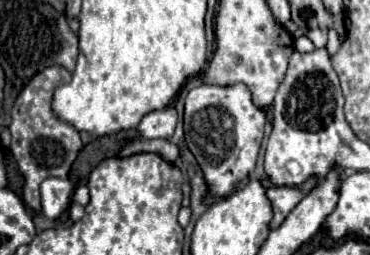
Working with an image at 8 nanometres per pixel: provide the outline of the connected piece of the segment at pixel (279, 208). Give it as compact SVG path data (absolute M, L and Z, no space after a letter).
M271 186L267 190L267 198L271 198L275 216L271 220L271 228L279 228L283 224L283 220L289 216L289 212L305 198L305 192L301 192L299 188L291 188L291 186Z

